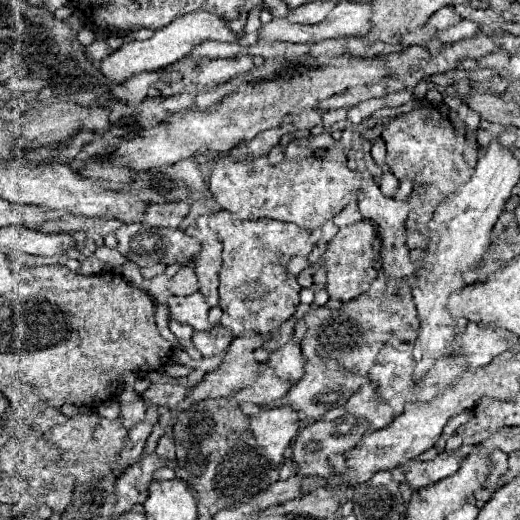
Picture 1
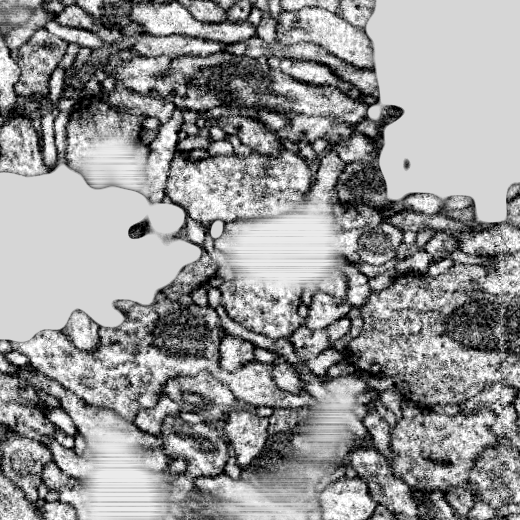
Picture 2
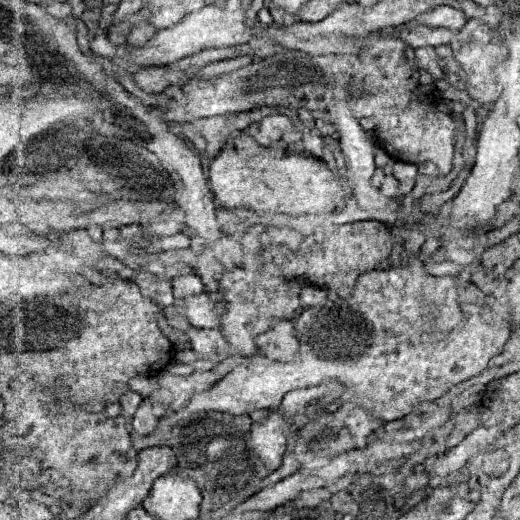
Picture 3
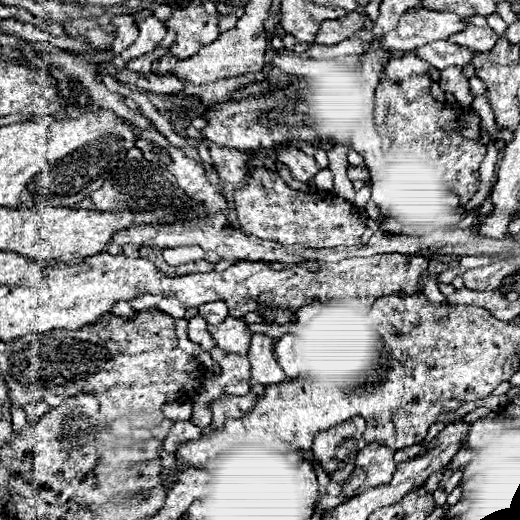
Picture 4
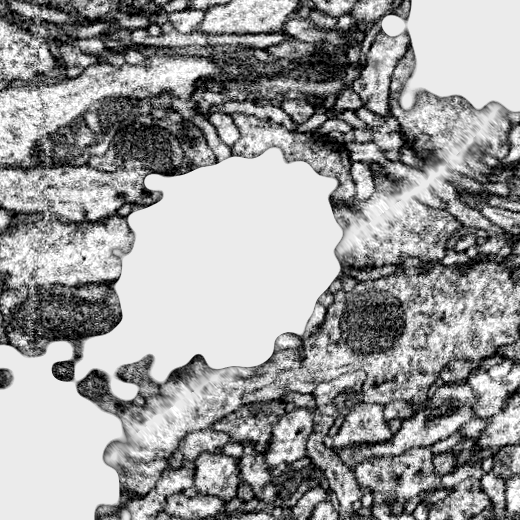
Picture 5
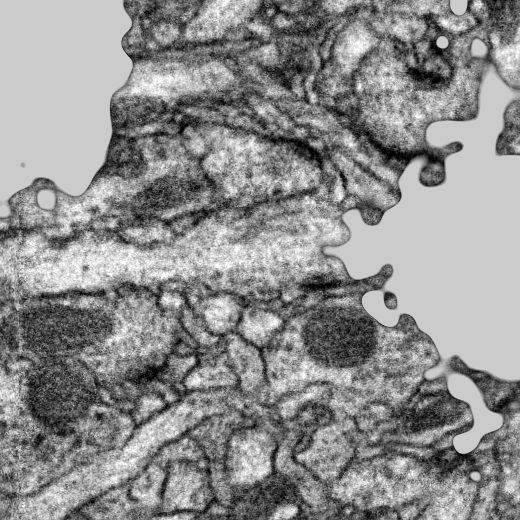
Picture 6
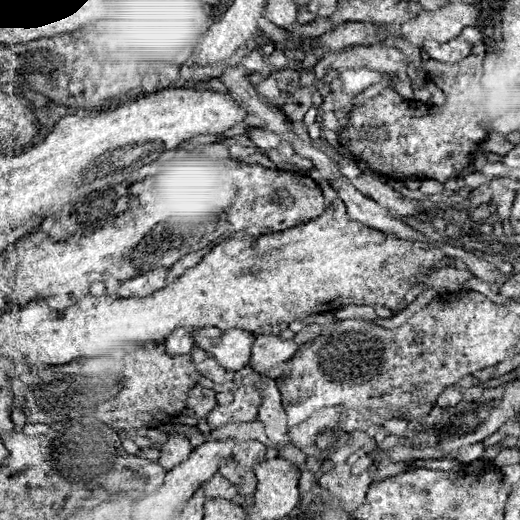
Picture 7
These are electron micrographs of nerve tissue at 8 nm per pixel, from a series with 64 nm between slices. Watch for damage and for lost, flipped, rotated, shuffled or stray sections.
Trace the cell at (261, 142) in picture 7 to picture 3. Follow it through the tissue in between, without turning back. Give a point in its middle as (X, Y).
(272, 128)

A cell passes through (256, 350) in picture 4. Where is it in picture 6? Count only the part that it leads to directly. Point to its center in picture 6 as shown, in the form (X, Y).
(249, 364)

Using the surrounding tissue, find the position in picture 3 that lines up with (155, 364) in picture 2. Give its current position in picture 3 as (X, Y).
(364, 364)

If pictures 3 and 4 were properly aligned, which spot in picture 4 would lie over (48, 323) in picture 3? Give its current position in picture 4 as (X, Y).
(65, 356)

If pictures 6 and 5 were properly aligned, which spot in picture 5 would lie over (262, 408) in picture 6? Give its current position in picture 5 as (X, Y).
(299, 395)

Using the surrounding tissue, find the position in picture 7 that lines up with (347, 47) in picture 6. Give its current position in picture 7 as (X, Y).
(345, 83)

